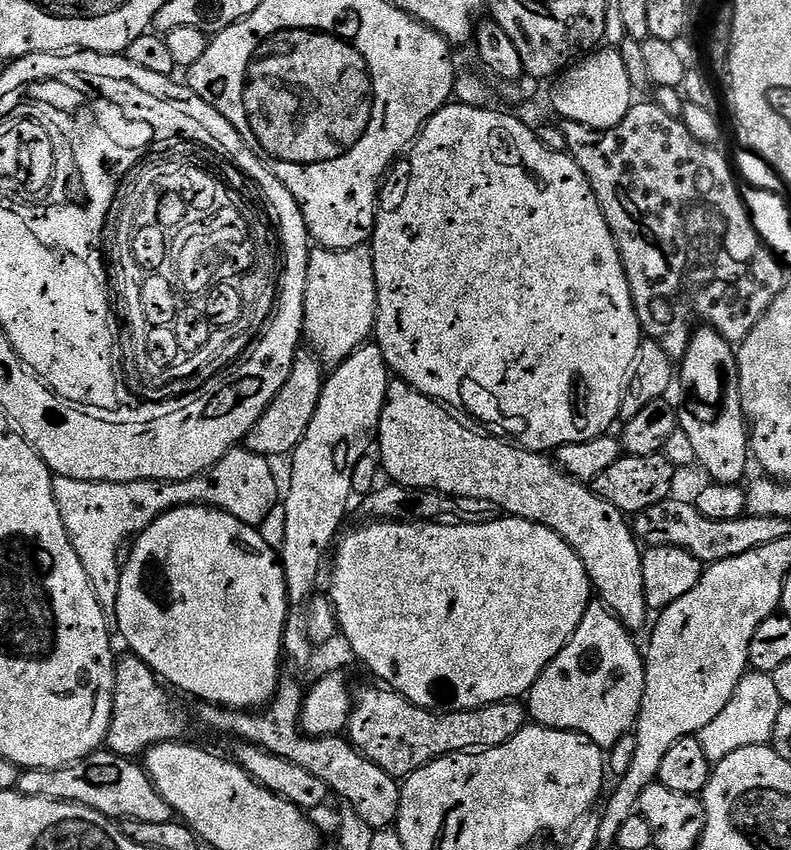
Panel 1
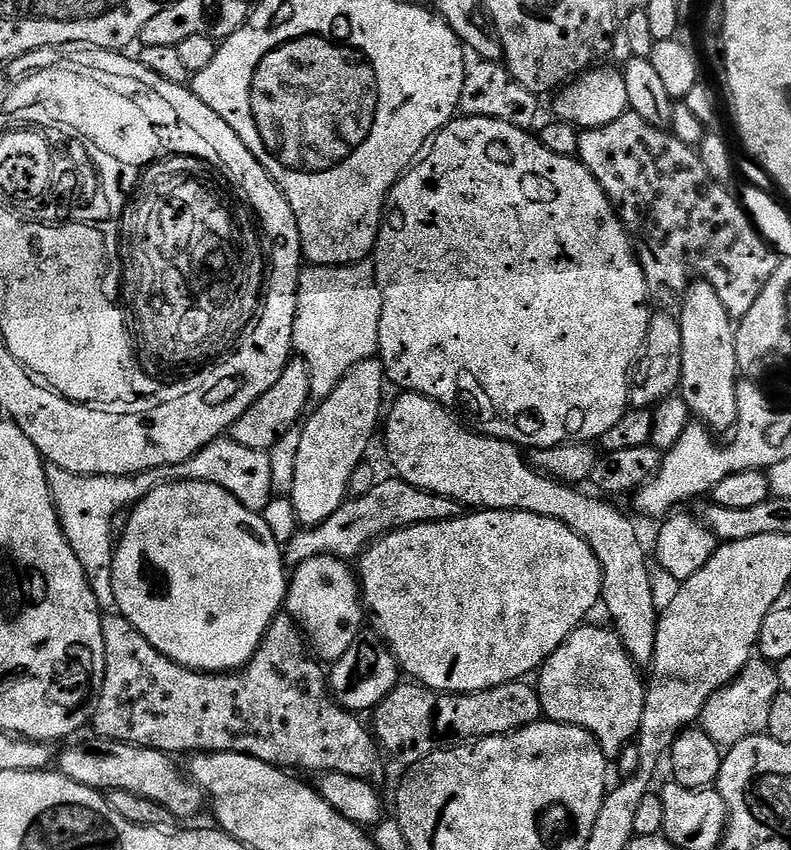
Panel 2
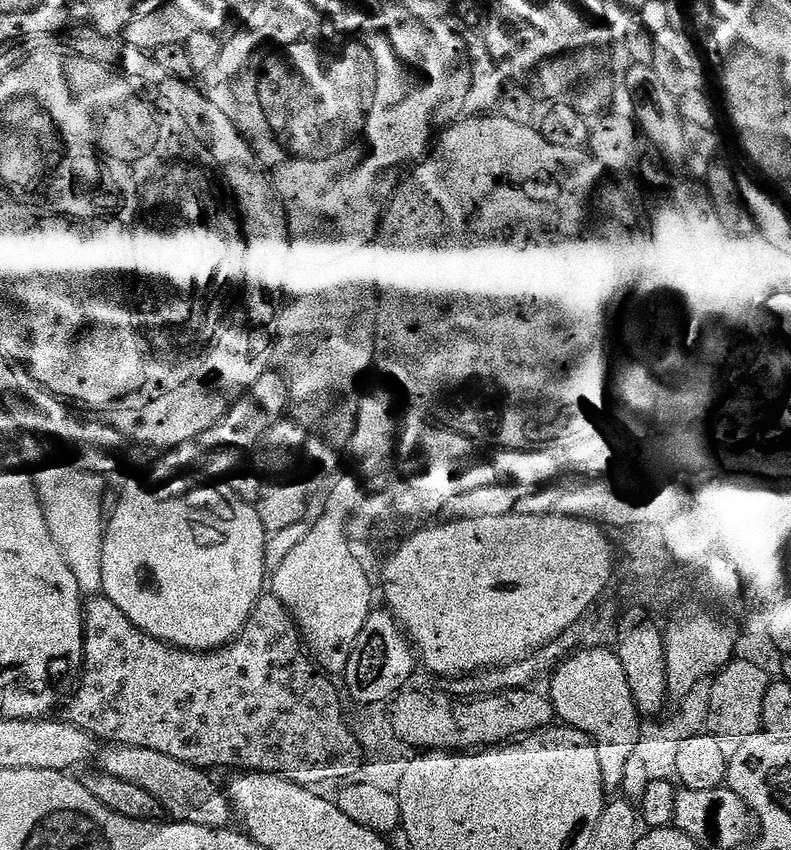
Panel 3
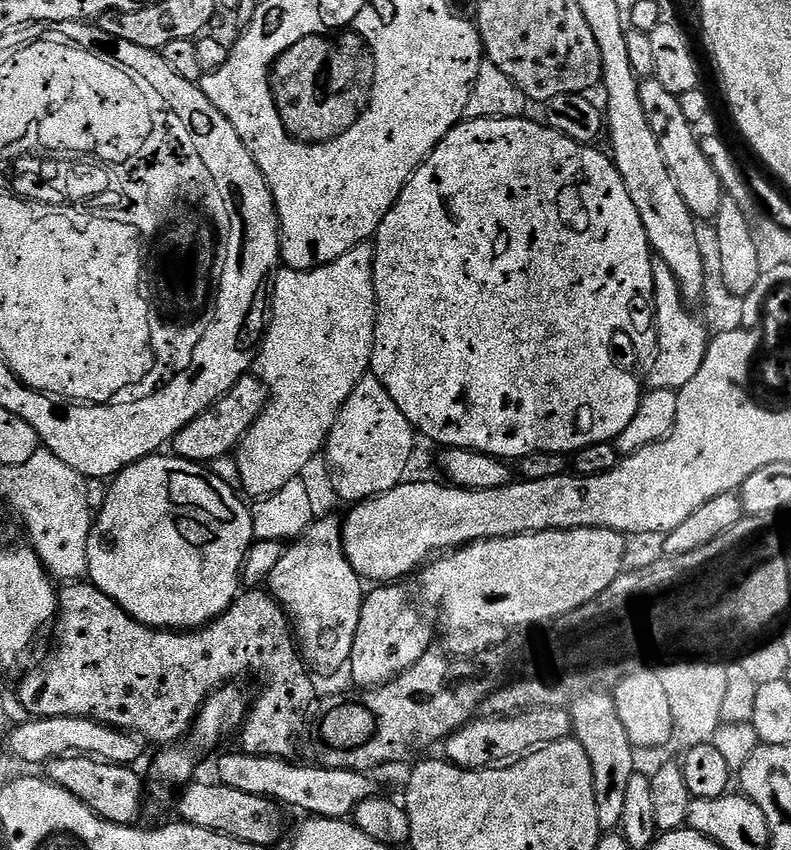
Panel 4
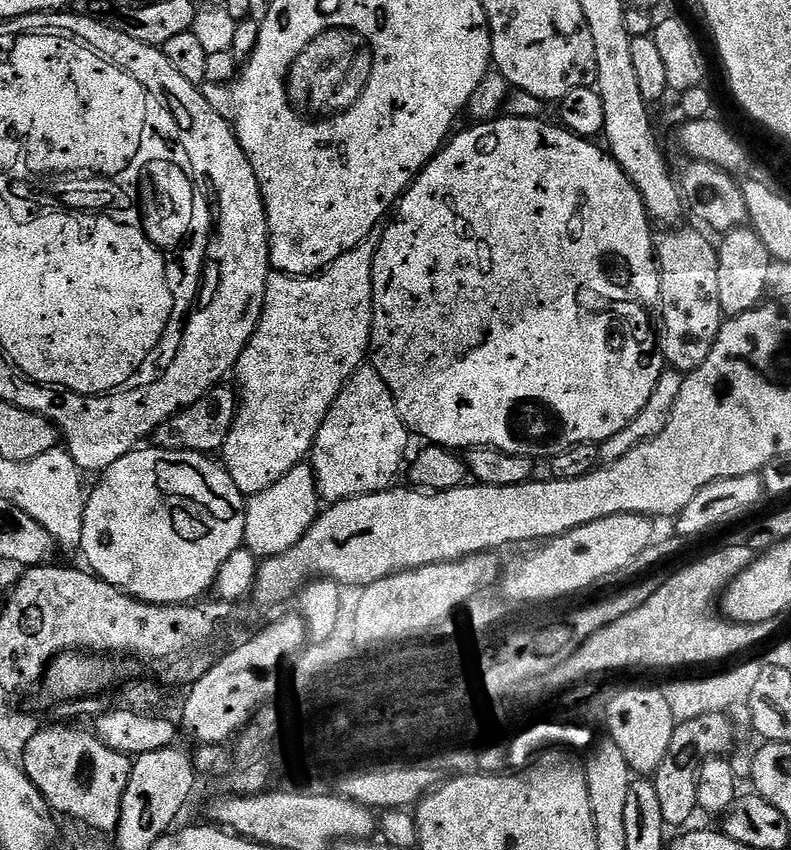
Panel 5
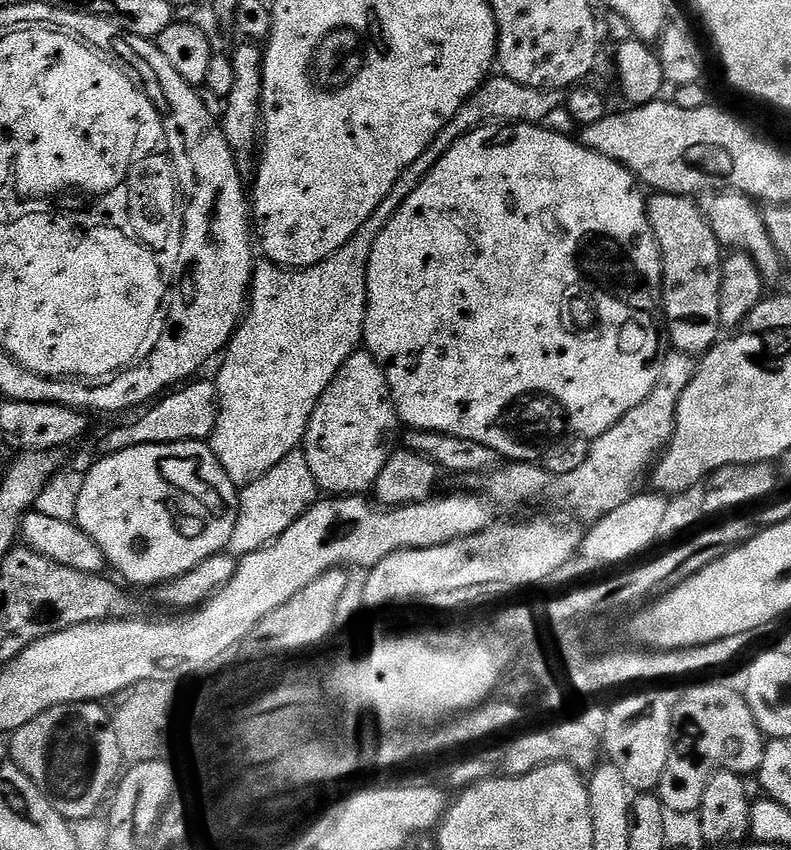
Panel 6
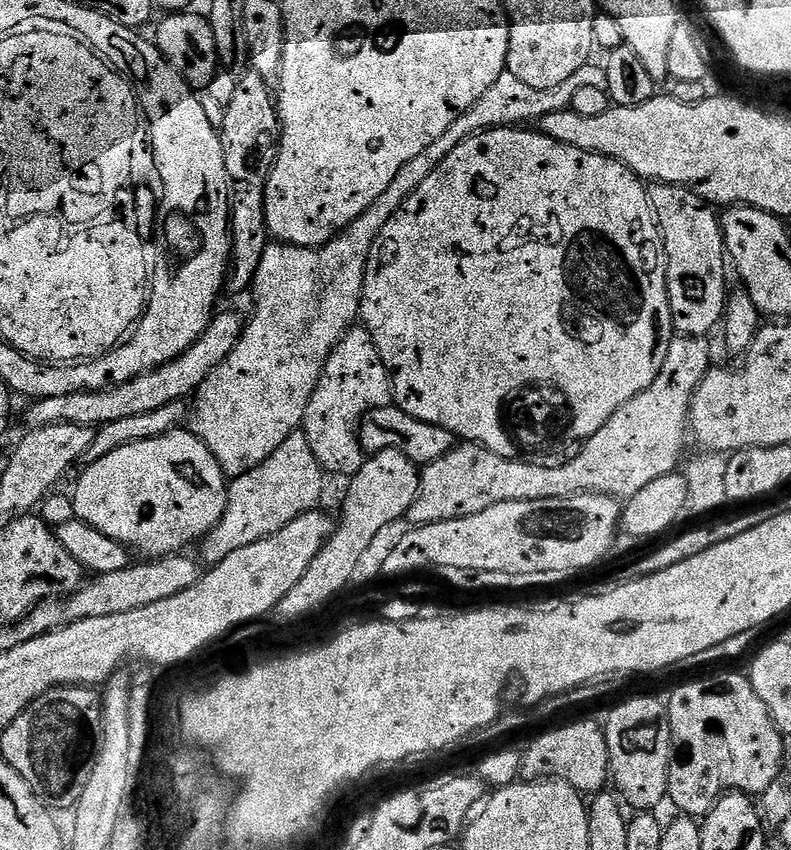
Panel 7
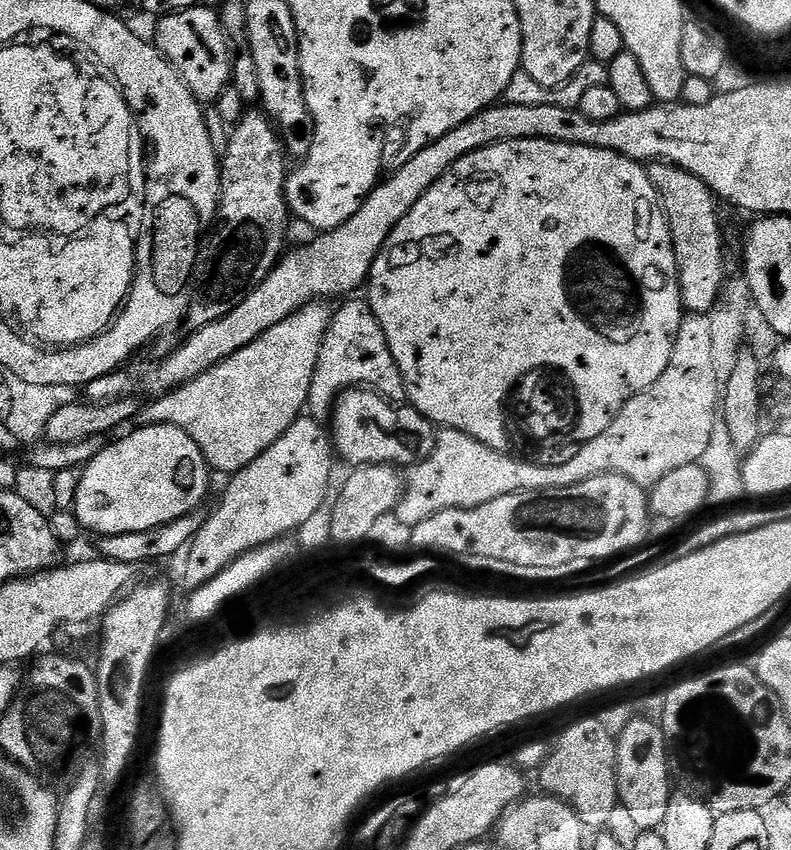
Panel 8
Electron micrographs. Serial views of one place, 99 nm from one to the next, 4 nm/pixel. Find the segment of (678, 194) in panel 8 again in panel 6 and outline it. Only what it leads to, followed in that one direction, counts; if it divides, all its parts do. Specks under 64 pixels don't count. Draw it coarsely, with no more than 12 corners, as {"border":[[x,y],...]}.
{"border":[[647,197],[666,336],[703,357],[722,336],[726,259],[704,209]]}

